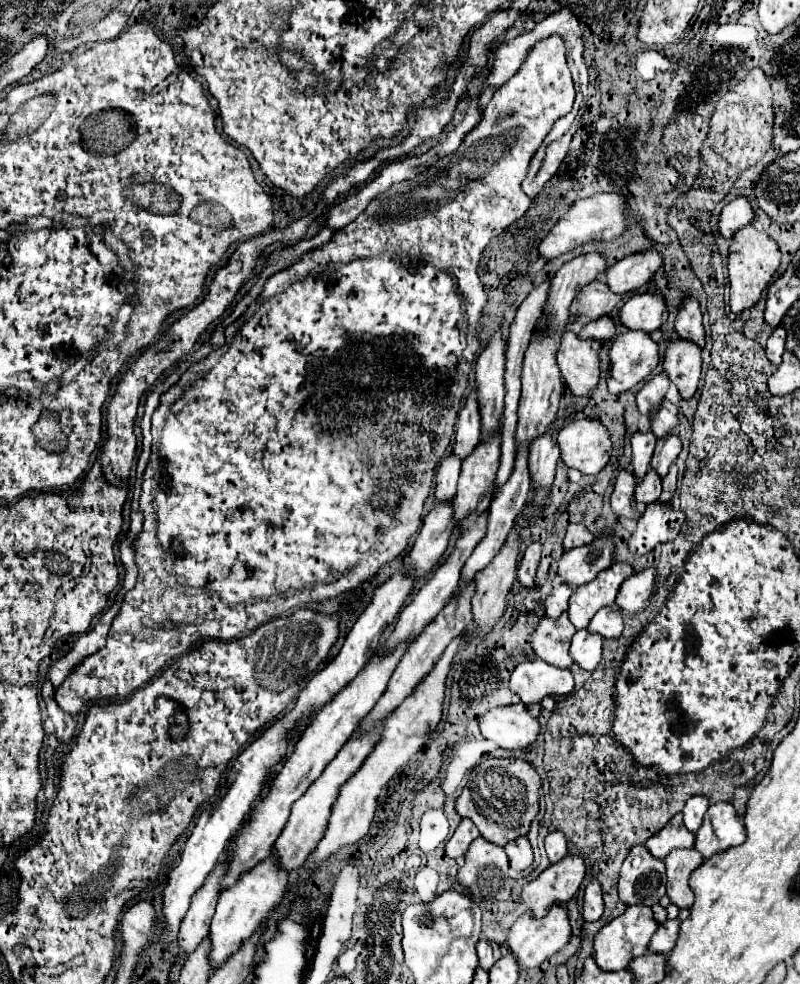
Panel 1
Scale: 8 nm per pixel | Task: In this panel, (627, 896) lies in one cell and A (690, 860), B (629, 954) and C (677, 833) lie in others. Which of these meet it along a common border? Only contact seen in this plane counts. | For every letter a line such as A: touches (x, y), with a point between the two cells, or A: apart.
A: touches (666, 876)
B: touches (639, 904)
C: touches (652, 853)

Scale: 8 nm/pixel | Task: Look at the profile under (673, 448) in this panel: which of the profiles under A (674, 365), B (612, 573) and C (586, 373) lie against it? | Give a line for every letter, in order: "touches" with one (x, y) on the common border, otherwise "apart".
A: apart
B: apart
C: apart

